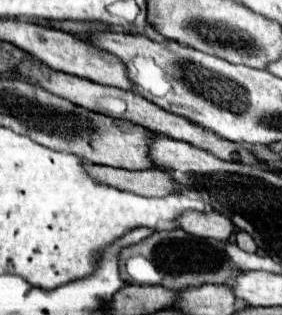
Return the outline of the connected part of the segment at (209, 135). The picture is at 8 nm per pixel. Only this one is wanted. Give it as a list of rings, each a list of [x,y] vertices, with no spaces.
[[[24,62],[20,66],[16,66],[16,70],[26,76],[26,78],[38,78],[38,84],[44,86],[46,90],[54,92],[56,96],[64,96],[66,100],[74,102],[76,106],[82,106],[86,110],[92,110],[92,112],[98,112],[98,114],[104,114],[104,116],[110,116],[110,118],[118,118],[118,120],[128,120],[128,122],[134,122],[134,124],[140,124],[156,134],[164,134],[164,136],[170,136],[170,138],[176,138],[176,140],[184,140],[184,142],[190,142],[194,146],[200,146],[224,160],[236,160],[240,164],[252,164],[252,166],[260,166],[264,168],[260,162],[256,162],[252,158],[252,154],[244,148],[240,148],[240,144],[234,144],[234,142],[228,142],[224,138],[220,138],[218,134],[214,132],[208,132],[206,128],[198,126],[198,124],[192,124],[190,120],[182,118],[182,116],[176,116],[172,112],[166,112],[162,110],[160,106],[144,100],[140,94],[136,92],[124,92],[124,90],[118,90],[118,88],[108,88],[108,86],[100,86],[96,82],[90,82],[90,80],[84,80],[84,78],[78,78],[78,76],[70,76],[70,74],[64,74],[64,72],[56,72],[48,66],[42,68],[40,62]]]

